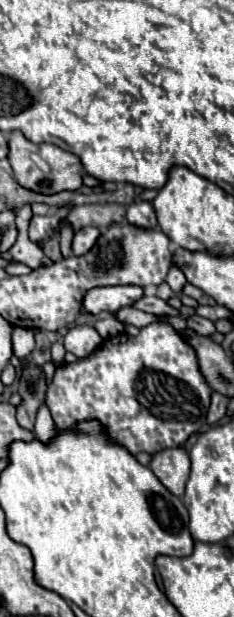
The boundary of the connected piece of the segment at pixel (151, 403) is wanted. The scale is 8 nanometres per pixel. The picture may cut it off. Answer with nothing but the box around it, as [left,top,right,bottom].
[46,323,212,455]

